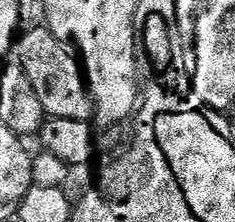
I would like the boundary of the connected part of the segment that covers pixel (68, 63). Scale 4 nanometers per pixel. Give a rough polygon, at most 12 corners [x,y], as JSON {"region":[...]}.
{"region":[[44,24],[19,64],[49,118],[92,123],[78,55]]}

